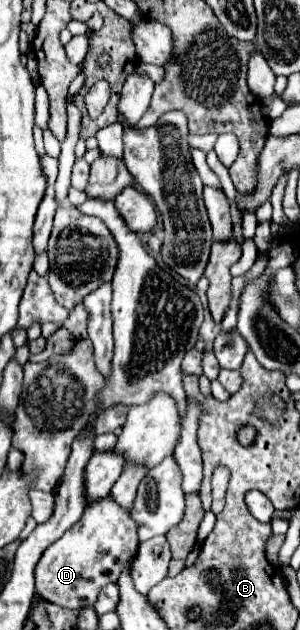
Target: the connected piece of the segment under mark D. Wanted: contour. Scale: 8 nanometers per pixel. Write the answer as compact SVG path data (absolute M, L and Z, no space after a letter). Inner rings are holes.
M106 496L106 500L90 504L78 524L66 530L60 540L44 550L36 566L36 592L46 602L58 604L62 608L78 610L92 606L106 584L118 582L122 568L126 568L136 552L138 526L134 520L130 520L128 512L122 512L122 508L118 508L118 504Z

